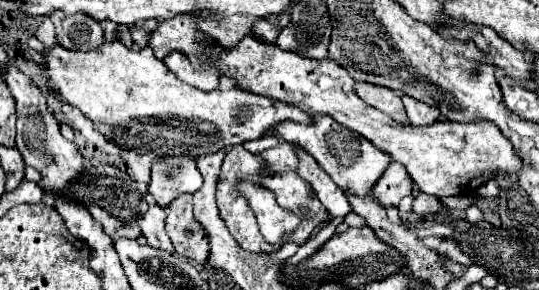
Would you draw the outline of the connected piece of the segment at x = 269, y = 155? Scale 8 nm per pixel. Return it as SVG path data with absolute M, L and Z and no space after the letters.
M279 141L277 147L259 153L259 157L265 163L265 171L271 171L271 173L293 171L293 173L297 173L299 171L299 155L297 155L299 149L301 147L291 141Z

